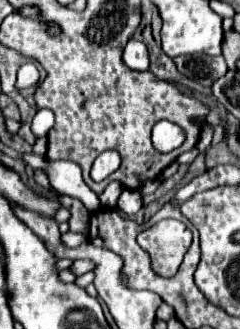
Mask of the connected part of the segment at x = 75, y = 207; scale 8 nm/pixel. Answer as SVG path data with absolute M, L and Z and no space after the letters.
M58 195L56 199L62 207L66 207L70 211L70 219L68 219L70 231L80 231L80 233L88 235L88 217L90 217L90 213L84 213L84 205L78 199L64 197L64 195Z

